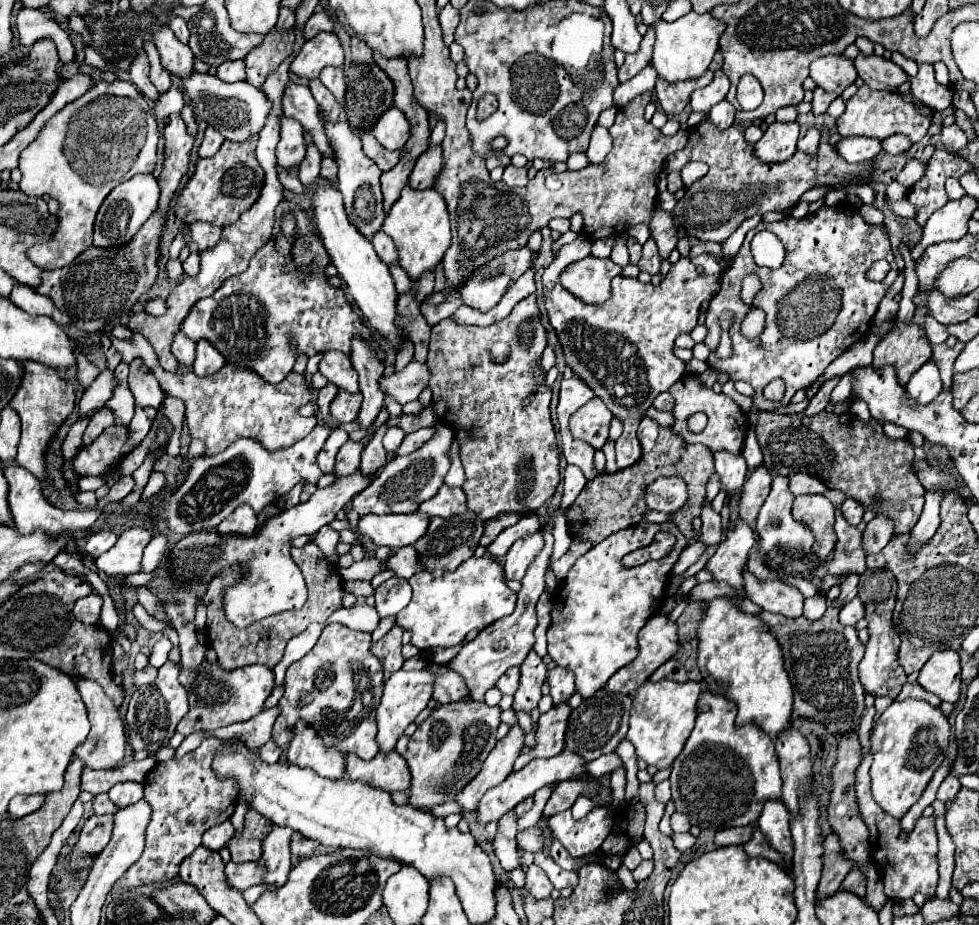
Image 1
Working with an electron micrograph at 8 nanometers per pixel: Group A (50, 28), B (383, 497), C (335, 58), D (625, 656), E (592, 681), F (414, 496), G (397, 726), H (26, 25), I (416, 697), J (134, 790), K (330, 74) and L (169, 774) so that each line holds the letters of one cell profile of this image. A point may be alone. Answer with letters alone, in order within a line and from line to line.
A H
B F
C
D E
G I
J
K
L

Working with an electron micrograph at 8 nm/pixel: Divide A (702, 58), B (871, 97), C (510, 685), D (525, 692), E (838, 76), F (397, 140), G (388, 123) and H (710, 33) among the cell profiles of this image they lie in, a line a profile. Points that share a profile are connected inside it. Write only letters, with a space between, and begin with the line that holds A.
A H
B
C
D
E
F G

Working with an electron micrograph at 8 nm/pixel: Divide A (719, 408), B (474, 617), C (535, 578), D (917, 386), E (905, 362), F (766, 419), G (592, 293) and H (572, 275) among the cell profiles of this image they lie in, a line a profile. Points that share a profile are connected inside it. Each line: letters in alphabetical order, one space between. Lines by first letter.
A
B
C
D
E
F
G H

